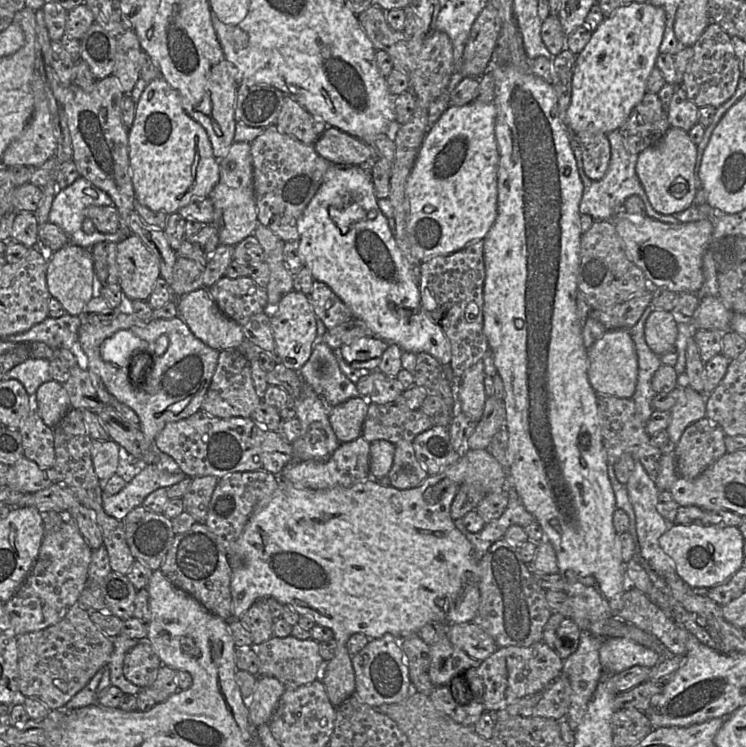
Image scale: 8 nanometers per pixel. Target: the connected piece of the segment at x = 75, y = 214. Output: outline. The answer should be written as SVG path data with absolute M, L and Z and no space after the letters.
M79 176L70 186L57 191L49 213L49 222L62 229L70 243L87 249L99 242L118 243L127 238L122 237L119 229L112 234L98 231L86 234L82 224L85 219L84 210L89 206L114 206L114 202L107 193L102 193L85 177Z

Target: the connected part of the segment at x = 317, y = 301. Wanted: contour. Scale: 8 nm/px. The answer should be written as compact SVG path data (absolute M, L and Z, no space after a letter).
M314 280L309 299L315 315L327 329L350 320L353 315L341 299L326 284Z

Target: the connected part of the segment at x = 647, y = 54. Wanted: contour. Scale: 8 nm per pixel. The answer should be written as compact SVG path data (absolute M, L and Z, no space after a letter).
M632 2L616 8L598 25L589 42L576 56L571 101L566 113L566 124L572 134L582 131L608 134L619 129L626 121L646 93L648 77L656 67L656 59L660 54L659 46L663 39L665 21L665 10L662 7L654 6L650 2Z

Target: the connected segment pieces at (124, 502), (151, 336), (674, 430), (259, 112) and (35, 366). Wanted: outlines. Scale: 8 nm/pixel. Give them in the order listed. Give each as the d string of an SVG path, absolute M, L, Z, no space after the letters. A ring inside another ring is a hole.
M156 463L138 464L135 467L135 472L127 476L127 483L120 492L115 495L103 495L103 509L105 513L119 521L122 521L131 510L141 506L145 498L153 491L159 488L169 488L188 477L182 472L171 474L160 469Z
M127 308L119 310L107 323L84 322L78 331L78 345L82 354L86 356L87 370L99 379L111 395L137 414L140 429L151 443L167 423L187 418L201 410L220 353L196 338L178 315L172 319L141 320ZM120 330L129 330L146 340L149 344L148 352L151 354L156 340L161 335L169 338L166 352L153 358L152 366L149 367L141 387L140 384L133 383L134 368L130 370L127 367L117 366L104 361L101 357L100 350L103 342Z
M690 386L680 387L679 398L670 410L671 421L667 427L669 439L675 445L690 424L706 416L706 396Z
M242 80L236 95L236 122L254 128L275 125L285 96L271 85Z
M28 358L24 362L19 365L16 365L12 369L10 369L6 375L5 379L15 379L18 380L23 387L25 388L28 395L32 396L32 400L34 399L34 395L39 388L39 386L45 382L51 381L50 375L50 361L47 359L41 358Z

